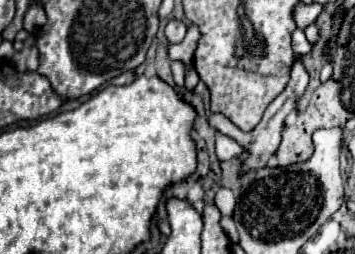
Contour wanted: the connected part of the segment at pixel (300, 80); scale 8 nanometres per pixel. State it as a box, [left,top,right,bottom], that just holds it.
[208,60,308,174]

